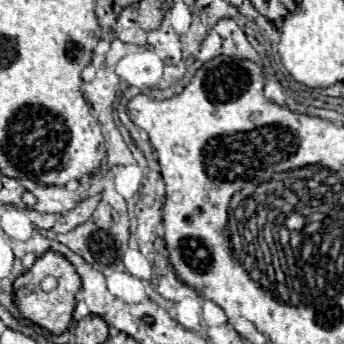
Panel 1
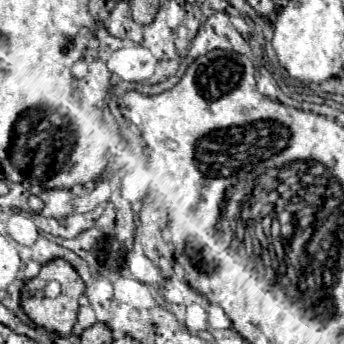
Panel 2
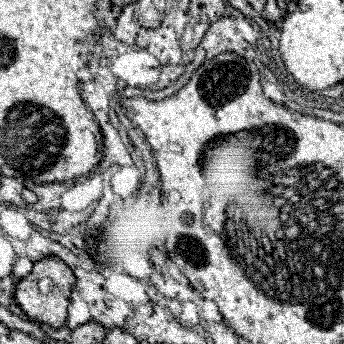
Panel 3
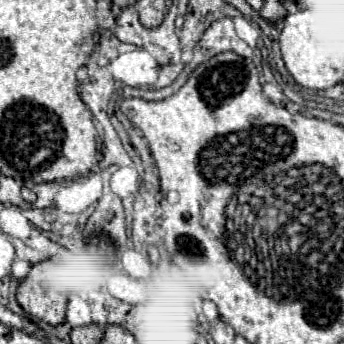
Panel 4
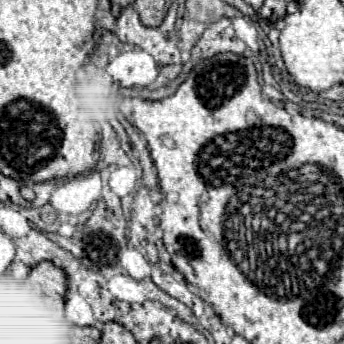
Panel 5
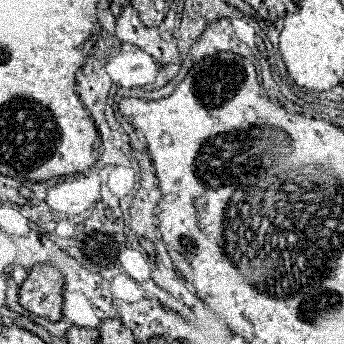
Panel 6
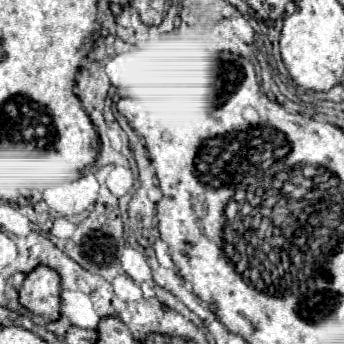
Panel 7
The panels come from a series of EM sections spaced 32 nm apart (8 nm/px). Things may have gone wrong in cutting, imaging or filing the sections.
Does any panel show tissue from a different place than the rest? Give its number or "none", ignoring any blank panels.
none

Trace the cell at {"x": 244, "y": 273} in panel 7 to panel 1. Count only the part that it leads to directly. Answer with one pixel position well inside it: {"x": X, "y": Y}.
{"x": 236, "y": 166}

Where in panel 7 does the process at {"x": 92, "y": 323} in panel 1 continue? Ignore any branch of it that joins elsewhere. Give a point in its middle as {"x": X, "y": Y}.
{"x": 80, "y": 339}

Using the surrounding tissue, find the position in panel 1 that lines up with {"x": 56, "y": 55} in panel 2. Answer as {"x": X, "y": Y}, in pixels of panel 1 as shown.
{"x": 63, "y": 60}

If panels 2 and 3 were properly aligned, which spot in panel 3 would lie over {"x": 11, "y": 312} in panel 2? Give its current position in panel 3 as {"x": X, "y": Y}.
{"x": 5, "y": 307}

